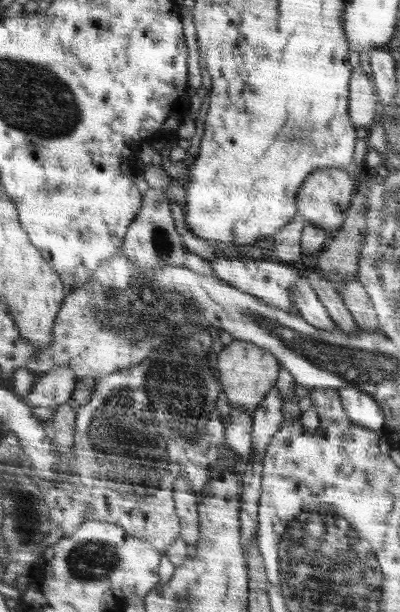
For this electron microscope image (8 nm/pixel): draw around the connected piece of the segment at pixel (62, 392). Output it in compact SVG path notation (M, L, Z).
M56 368L40 376L24 400L32 407L57 409L73 398L78 382L77 373L72 368Z

